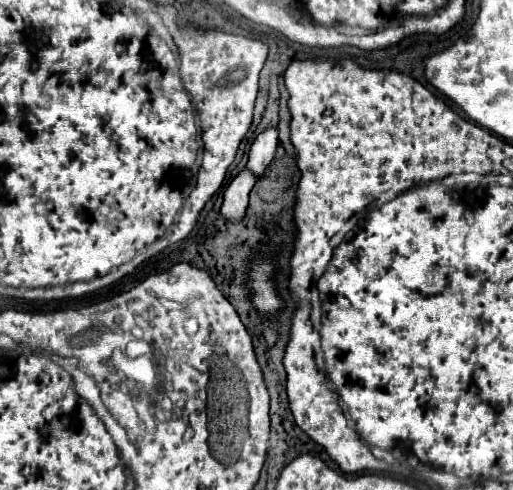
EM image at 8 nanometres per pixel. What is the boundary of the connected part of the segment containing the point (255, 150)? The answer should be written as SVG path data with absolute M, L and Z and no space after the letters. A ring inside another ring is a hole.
M268 127L266 131L262 131L250 147L248 169L254 171L256 175L262 175L262 171L268 167L268 163L272 161L274 153L276 153L276 145L278 145L278 129Z

